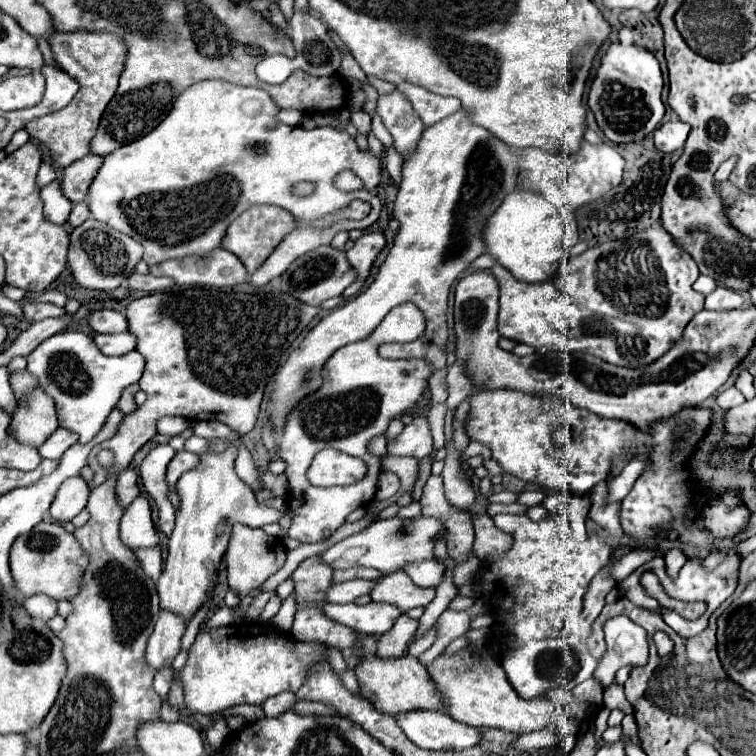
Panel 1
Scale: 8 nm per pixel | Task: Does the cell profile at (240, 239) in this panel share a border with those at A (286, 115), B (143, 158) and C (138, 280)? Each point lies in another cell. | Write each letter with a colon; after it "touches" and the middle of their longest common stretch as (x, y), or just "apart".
A: apart
B: touches (279, 241)
C: apart

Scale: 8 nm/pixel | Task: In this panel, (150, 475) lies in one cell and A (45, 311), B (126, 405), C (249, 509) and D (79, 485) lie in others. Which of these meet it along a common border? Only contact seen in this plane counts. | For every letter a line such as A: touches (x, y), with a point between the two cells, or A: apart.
A: apart
B: apart
C: touches (172, 524)
D: apart

